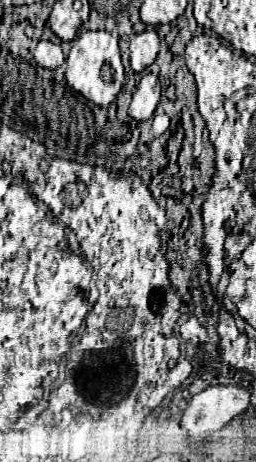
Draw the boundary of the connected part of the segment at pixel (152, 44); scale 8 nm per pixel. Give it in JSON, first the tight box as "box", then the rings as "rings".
{"box":[130,28,160,72],"rings":[[[154,28],[144,30],[142,34],[136,34],[130,42],[130,66],[134,72],[142,72],[148,68],[160,50],[160,40]]]}

